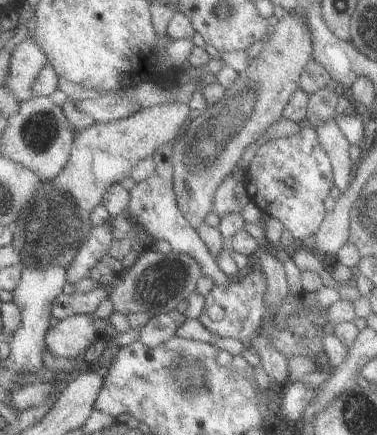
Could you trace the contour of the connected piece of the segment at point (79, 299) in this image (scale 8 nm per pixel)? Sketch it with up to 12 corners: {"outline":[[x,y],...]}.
{"outline":[[112,284],[87,293],[61,292],[51,302],[51,316],[93,315]]}

